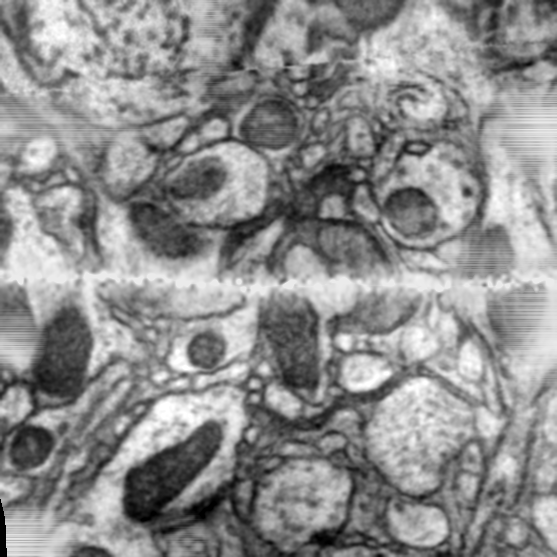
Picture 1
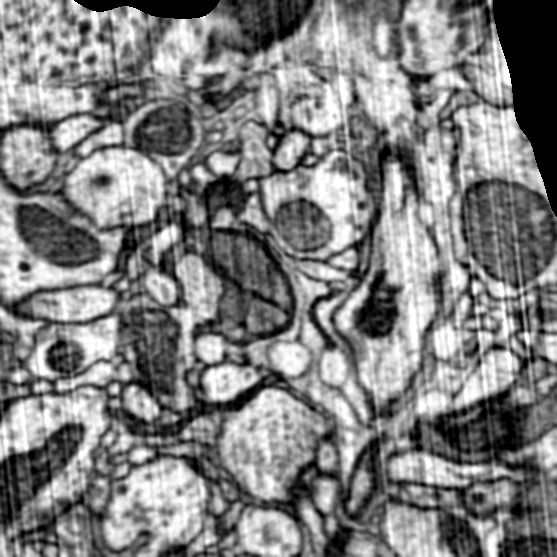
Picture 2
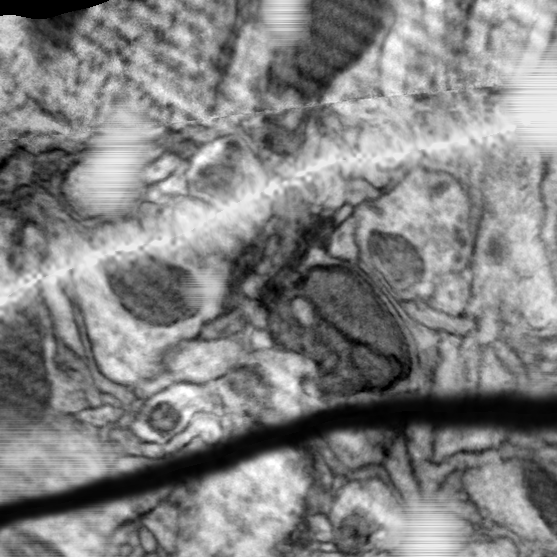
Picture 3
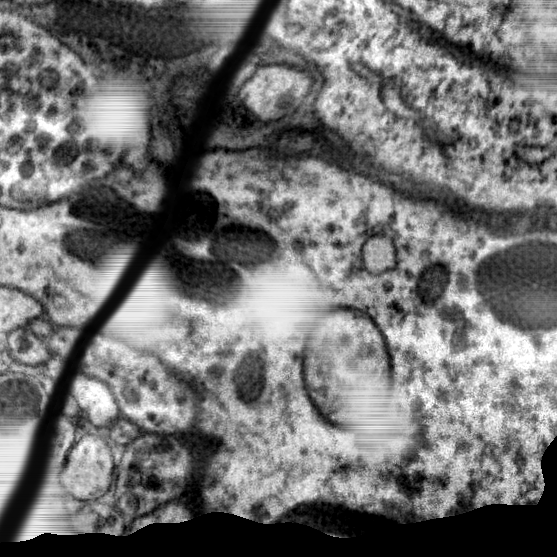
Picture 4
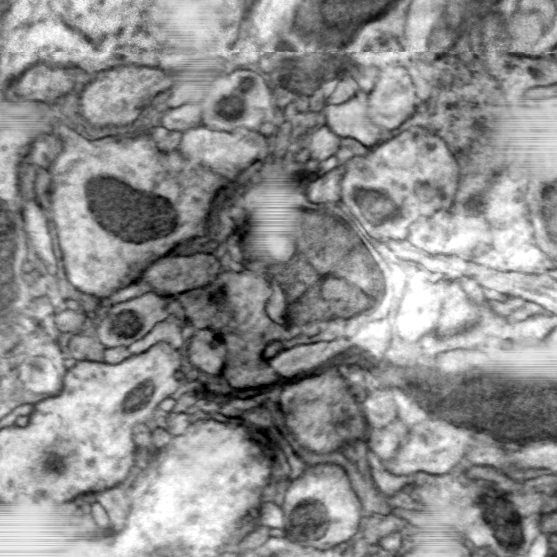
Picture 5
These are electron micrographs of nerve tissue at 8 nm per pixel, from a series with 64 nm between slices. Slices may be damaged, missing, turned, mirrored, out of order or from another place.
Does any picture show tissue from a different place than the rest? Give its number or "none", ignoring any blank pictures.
4

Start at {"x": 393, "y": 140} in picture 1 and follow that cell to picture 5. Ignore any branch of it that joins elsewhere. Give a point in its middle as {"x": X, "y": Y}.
{"x": 392, "y": 99}

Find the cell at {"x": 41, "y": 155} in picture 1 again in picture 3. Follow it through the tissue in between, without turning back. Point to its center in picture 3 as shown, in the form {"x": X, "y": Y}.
{"x": 17, "y": 171}

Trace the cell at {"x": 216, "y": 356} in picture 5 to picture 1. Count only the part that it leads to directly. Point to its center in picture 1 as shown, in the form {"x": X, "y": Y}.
{"x": 277, "y": 399}

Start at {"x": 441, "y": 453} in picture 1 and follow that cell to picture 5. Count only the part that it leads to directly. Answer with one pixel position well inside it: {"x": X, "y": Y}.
{"x": 320, "y": 410}

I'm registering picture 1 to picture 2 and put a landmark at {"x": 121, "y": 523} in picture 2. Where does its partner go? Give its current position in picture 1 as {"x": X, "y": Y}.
{"x": 267, "y": 516}

